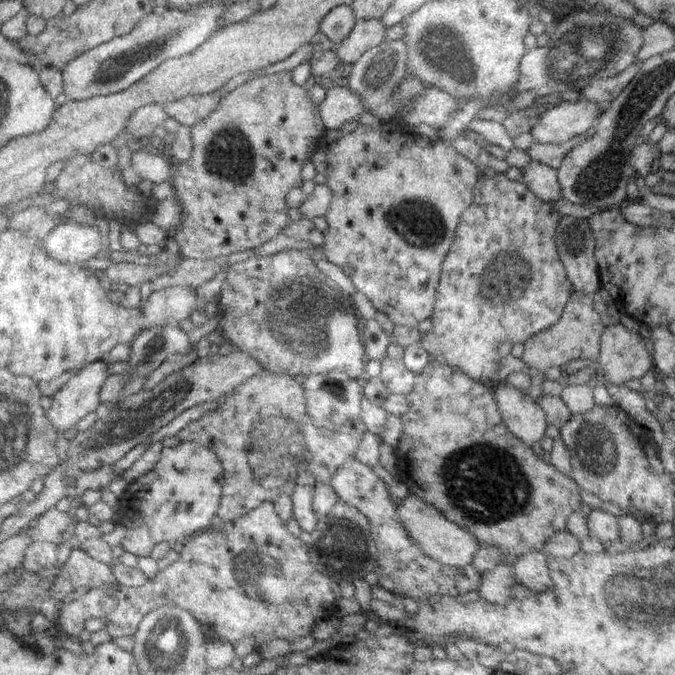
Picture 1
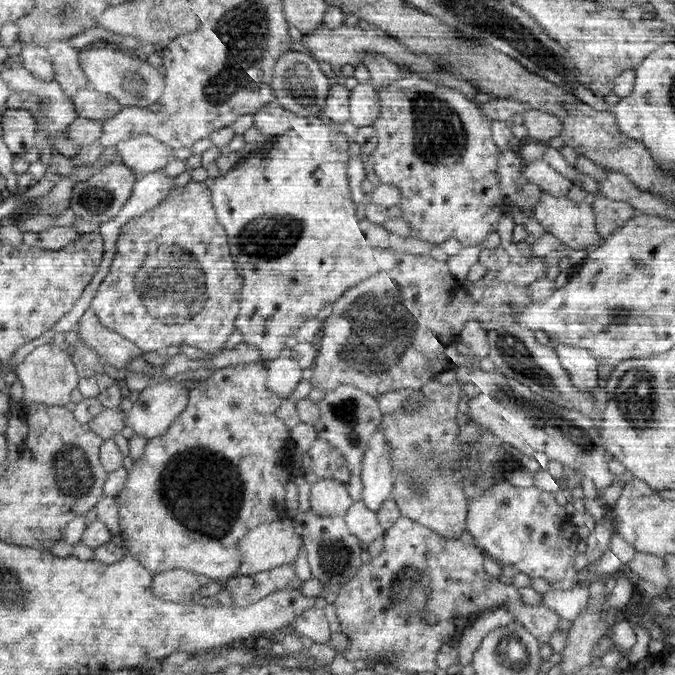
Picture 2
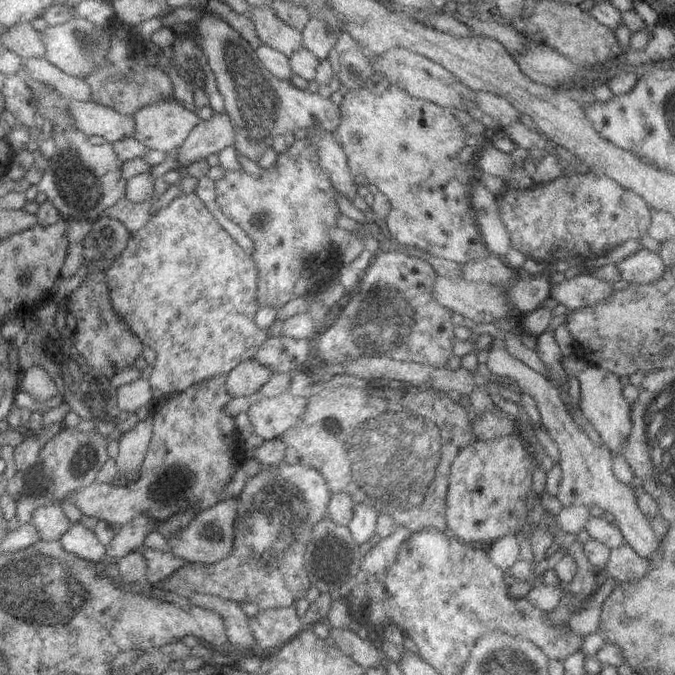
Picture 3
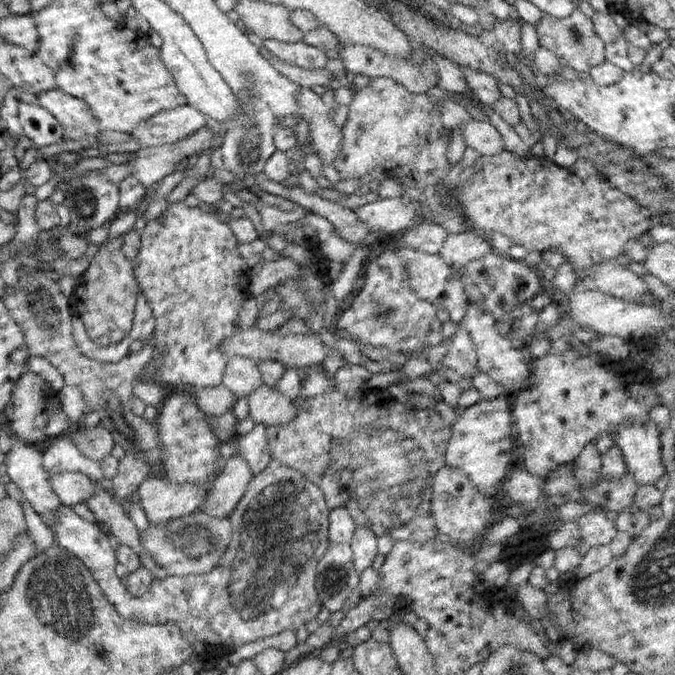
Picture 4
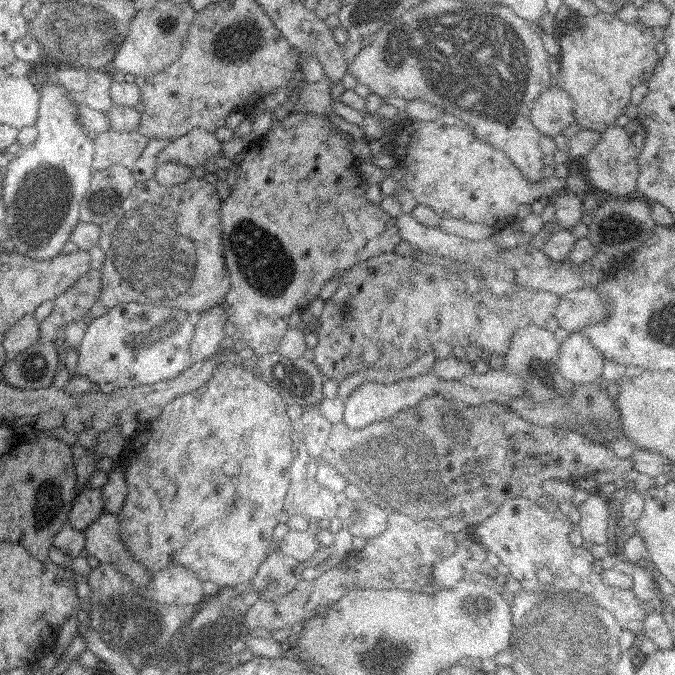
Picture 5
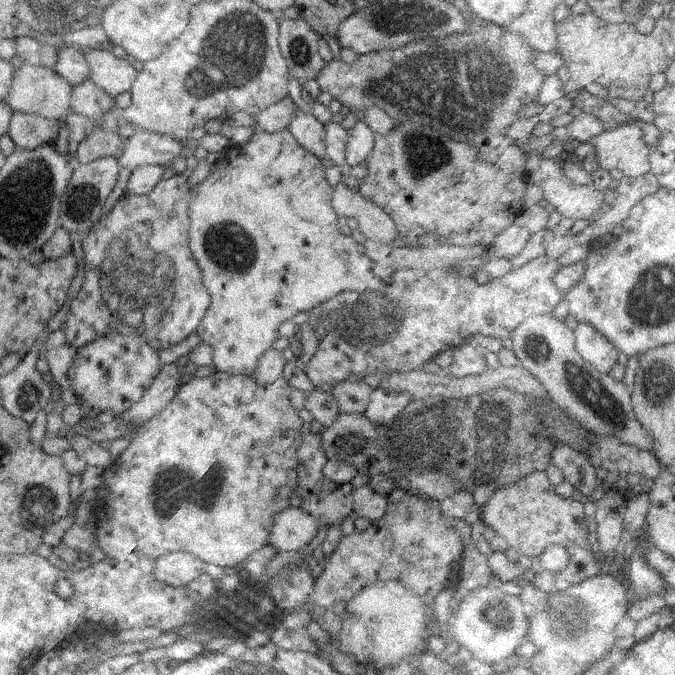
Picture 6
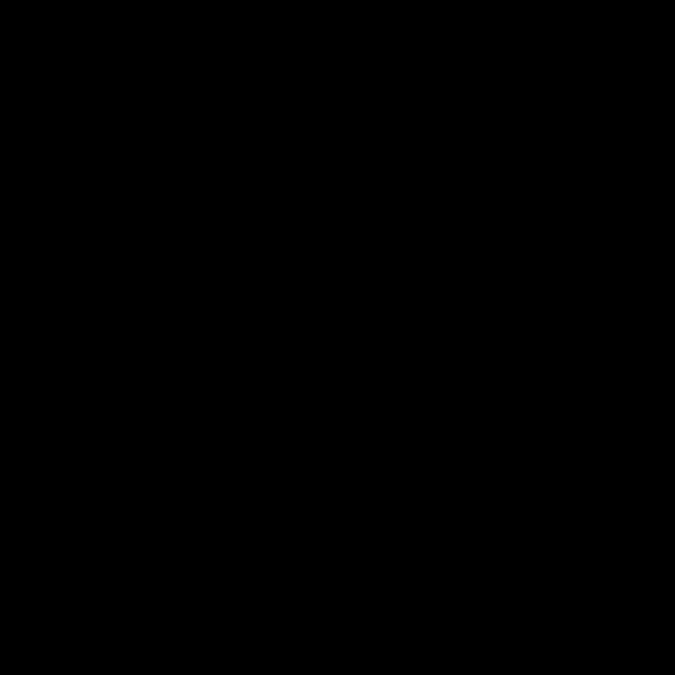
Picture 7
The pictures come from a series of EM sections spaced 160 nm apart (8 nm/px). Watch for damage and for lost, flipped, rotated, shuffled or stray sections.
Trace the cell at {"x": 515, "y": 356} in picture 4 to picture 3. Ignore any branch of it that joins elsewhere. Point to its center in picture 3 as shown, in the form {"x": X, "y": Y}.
{"x": 587, "y": 477}

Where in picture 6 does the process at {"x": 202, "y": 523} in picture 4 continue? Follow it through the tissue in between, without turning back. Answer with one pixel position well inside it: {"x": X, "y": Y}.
{"x": 292, "y": 530}

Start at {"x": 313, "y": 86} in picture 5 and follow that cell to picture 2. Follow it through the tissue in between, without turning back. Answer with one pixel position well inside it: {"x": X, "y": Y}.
{"x": 274, "y": 119}

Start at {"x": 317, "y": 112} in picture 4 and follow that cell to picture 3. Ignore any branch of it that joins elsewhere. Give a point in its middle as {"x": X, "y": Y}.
{"x": 333, "y": 159}

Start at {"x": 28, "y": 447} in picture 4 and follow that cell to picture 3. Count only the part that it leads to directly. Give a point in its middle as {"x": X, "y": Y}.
{"x": 52, "y": 521}

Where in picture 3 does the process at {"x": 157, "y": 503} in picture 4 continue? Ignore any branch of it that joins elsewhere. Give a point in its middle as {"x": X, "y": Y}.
{"x": 129, "y": 538}

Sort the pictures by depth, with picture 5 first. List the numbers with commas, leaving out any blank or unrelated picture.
5, 6, 2, 1, 3, 4

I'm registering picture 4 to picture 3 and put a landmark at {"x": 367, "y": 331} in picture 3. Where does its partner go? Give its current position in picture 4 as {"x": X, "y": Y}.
{"x": 357, "y": 329}

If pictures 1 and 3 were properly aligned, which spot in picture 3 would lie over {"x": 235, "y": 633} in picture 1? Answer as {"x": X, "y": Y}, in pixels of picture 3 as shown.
{"x": 425, "y": 640}

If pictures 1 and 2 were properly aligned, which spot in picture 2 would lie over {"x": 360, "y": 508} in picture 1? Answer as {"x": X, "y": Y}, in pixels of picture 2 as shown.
{"x": 319, "y": 523}

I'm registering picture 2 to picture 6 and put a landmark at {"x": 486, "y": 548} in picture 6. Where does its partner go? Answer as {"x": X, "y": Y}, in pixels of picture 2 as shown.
{"x": 485, "y": 572}

